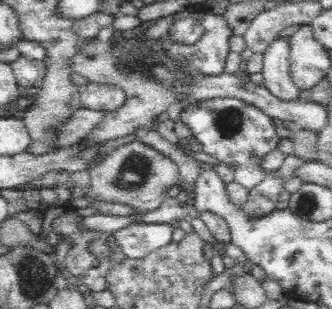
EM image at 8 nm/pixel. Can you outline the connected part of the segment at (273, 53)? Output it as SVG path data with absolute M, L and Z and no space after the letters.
M277 34L264 51L263 84L284 100L298 97L299 88L289 71L289 36Z

